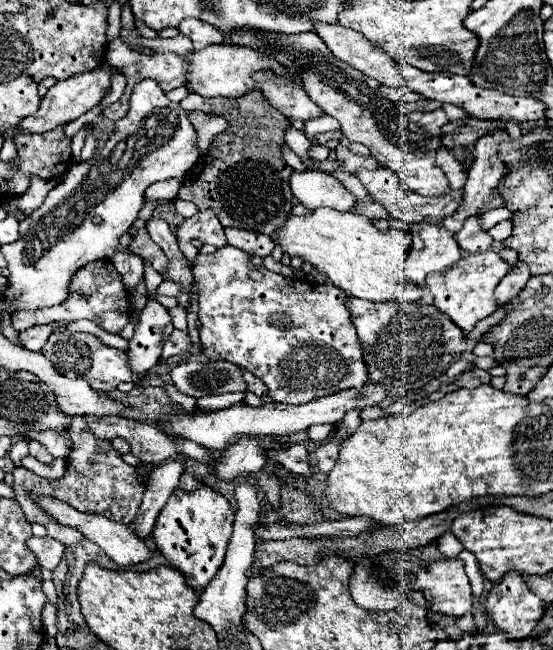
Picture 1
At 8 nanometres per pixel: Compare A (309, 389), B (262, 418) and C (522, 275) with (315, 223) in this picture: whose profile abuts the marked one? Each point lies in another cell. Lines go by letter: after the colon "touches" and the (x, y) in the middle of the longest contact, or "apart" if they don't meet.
A: touches (339, 288)
B: apart
C: apart

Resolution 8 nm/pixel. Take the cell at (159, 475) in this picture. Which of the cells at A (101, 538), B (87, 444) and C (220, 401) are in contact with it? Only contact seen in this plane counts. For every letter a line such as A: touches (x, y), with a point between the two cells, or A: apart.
A: touches (136, 533)
B: touches (139, 505)
C: apart

